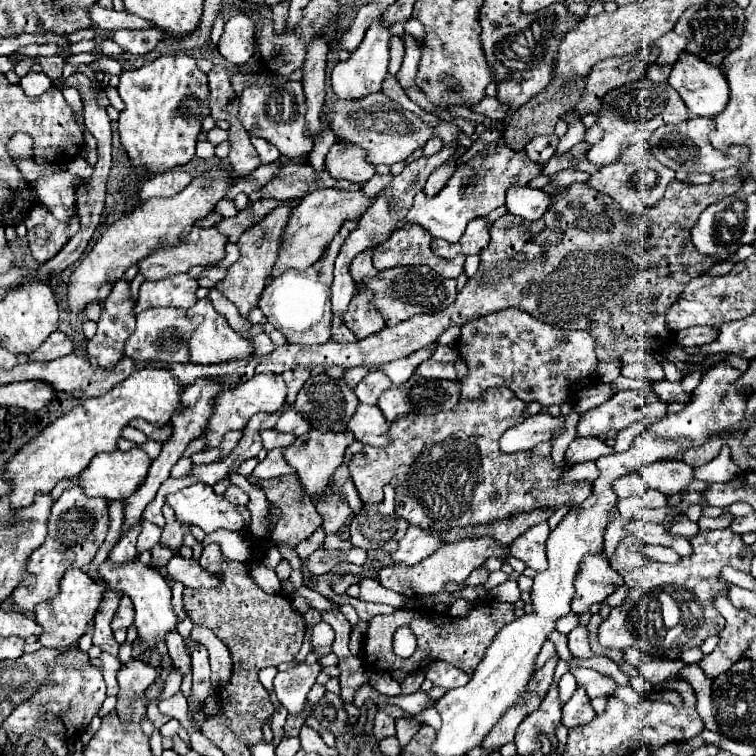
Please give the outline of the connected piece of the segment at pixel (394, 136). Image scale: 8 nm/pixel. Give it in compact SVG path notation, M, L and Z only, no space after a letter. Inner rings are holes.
M372 93L372 95L366 95L356 101L348 101L348 103L338 99L334 103L330 127L338 137L366 149L368 161L374 165L394 165L398 161L404 161L416 149L422 149L426 141L434 135L440 135L444 147L458 145L458 133L460 133L460 129L448 121L442 121L436 127L424 123L418 115L414 115L412 111L406 111L396 101L388 99L384 93Z

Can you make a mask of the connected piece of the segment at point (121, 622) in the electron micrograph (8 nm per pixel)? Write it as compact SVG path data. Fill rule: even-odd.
M122 597L122 601L120 601L120 607L118 607L118 613L116 613L116 617L112 619L112 629L116 631L116 629L126 629L126 627L130 627L132 625L132 621L134 621L134 609L132 609L132 601L130 601L130 597Z

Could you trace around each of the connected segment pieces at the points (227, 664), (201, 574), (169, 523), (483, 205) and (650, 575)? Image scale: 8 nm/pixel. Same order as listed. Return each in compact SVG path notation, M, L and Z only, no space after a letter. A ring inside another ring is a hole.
M194 627L190 637L184 639L186 651L188 651L190 640L198 641L200 645L204 645L208 649L210 667L212 667L212 687L214 687L214 691L220 691L220 687L224 687L228 683L228 675L232 673L232 657L230 657L228 647L224 643L220 643L212 631L206 631L202 627Z
M174 555L168 565L168 573L174 577L174 581L180 581L184 587L204 587L204 589L214 589L220 585L222 577L218 573L210 573L200 567L198 561L194 559L184 559L180 555Z
M164 505L162 511L164 511L164 517L166 517L166 527L162 529L162 539L160 541L164 545L168 545L170 549L178 549L182 545L184 537L190 533L192 525L176 521L176 515L174 515L174 511L172 511L170 505Z
M500 137L496 143L490 143L482 153L476 153L468 163L458 165L456 173L452 175L452 179L446 183L446 187L438 195L428 197L424 193L418 193L414 197L414 207L408 211L406 219L400 221L398 227L404 227L406 221L412 221L412 223L418 223L424 229L428 229L432 237L446 239L450 243L458 243L458 239L466 231L468 221L472 221L476 217L486 217L492 209L504 205L504 197L510 187L528 185L532 179L542 175L542 169L544 169L542 163L530 161L524 149L512 151L504 143L506 141Z
M730 529L722 531L698 531L690 539L694 553L690 557L682 557L676 565L656 563L650 559L640 559L638 563L626 565L628 551L626 545L620 543L614 557L614 567L644 567L640 569L640 579L634 587L630 587L628 577L624 581L628 587L628 597L618 607L610 611L610 617L600 625L598 639L602 647L618 649L638 647L642 653L650 655L666 655L674 657L688 645L696 647L696 627L704 621L704 615L720 615L716 611L714 597L728 595L730 587L720 579L722 567L732 559L740 561L740 571L750 573L750 561L754 551L742 541L742 537Z

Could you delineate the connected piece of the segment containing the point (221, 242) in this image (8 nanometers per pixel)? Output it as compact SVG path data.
M192 227L184 245L158 249L138 265L146 279L164 279L170 275L188 273L188 269L196 265L214 267L226 257L224 251L226 241L228 237L216 233L214 227L212 229Z

